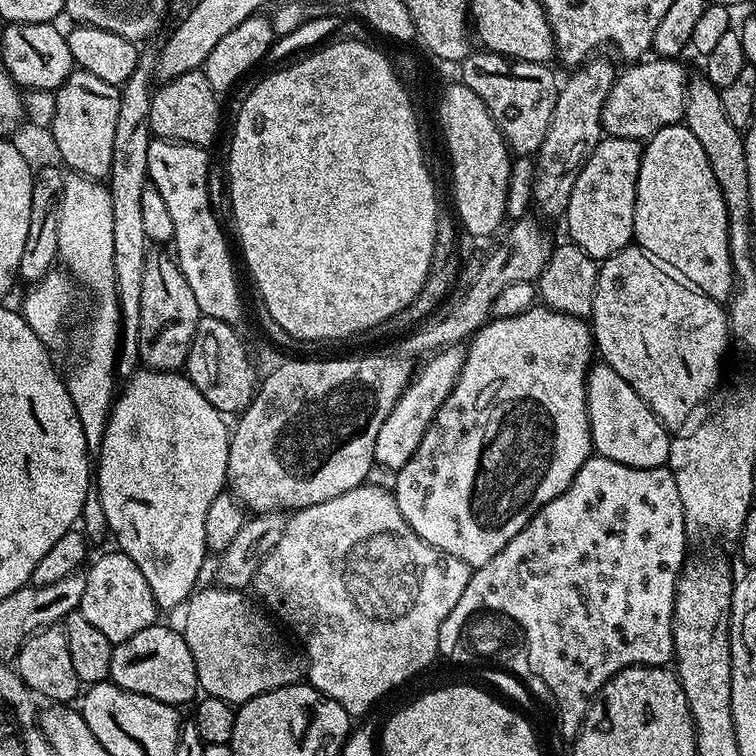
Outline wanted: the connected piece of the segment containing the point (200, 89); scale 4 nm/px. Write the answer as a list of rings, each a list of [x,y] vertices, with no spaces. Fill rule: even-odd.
[[[202,70],[187,72],[173,80],[163,81],[153,91],[148,126],[153,137],[208,148],[220,132],[220,100]]]

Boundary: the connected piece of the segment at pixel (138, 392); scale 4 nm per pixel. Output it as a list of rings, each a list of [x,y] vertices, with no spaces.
[[[140,368],[127,379],[126,388],[121,389],[117,395],[111,410],[107,428],[103,434],[103,442],[100,444],[100,451],[97,455],[98,462],[94,464],[94,481],[98,486],[98,492],[101,495],[102,510],[105,511],[105,520],[108,523],[108,531],[118,543],[119,551],[125,552],[127,556],[142,570],[142,578],[150,586],[150,590],[156,599],[157,609],[176,608],[185,603],[197,591],[196,579],[198,570],[202,567],[204,557],[209,555],[206,546],[206,510],[210,510],[210,502],[218,498],[218,494],[225,491],[228,484],[228,464],[229,464],[229,442],[231,433],[227,420],[223,413],[210,405],[206,401],[202,392],[188,379],[187,375],[179,371],[158,371],[156,369]]]

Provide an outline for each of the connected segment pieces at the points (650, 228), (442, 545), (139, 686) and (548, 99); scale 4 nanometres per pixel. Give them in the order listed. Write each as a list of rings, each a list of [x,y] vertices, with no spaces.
[[[671,124],[654,134],[643,145],[634,202],[634,240],[653,260],[667,266],[681,280],[712,300],[727,301],[732,295],[734,277],[728,245],[728,215],[722,190],[710,170],[706,150],[683,124]]]
[[[533,306],[519,312],[513,316],[501,316],[499,318],[489,319],[479,328],[471,337],[464,354],[464,365],[456,379],[456,385],[450,390],[446,402],[436,412],[436,417],[430,422],[422,442],[418,442],[418,450],[395,473],[396,488],[394,495],[398,502],[398,510],[402,518],[430,546],[442,550],[446,554],[454,554],[454,558],[462,558],[462,562],[471,564],[473,569],[482,567],[530,518],[536,516],[537,510],[546,502],[558,498],[574,482],[574,474],[583,466],[588,457],[593,455],[592,431],[588,421],[588,369],[594,363],[594,341],[592,339],[592,330],[587,319],[571,316],[565,312],[559,312],[547,306]]]
[[[163,622],[152,624],[146,630],[138,630],[134,638],[126,638],[126,642],[113,647],[110,680],[122,690],[130,690],[173,706],[191,705],[197,699],[200,686],[194,654],[190,654],[190,646],[186,646],[183,631],[176,629],[175,632]]]
[[[473,50],[466,59],[459,61],[458,68],[459,79],[474,90],[478,98],[482,98],[509,149],[516,154],[536,153],[542,146],[542,138],[546,138],[550,114],[554,114],[558,79],[551,72],[551,67],[525,60],[509,60],[498,52]]]

